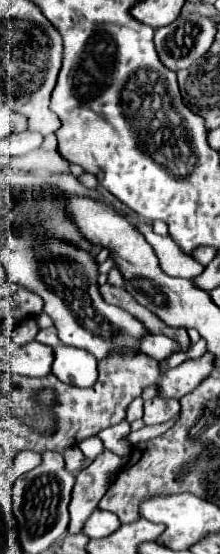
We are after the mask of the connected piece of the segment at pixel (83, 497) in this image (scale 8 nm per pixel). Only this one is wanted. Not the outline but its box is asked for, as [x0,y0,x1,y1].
[67,449,123,535]

